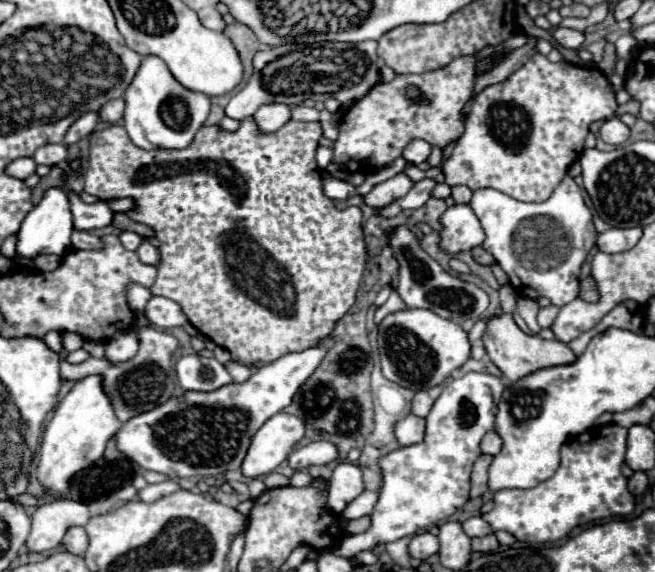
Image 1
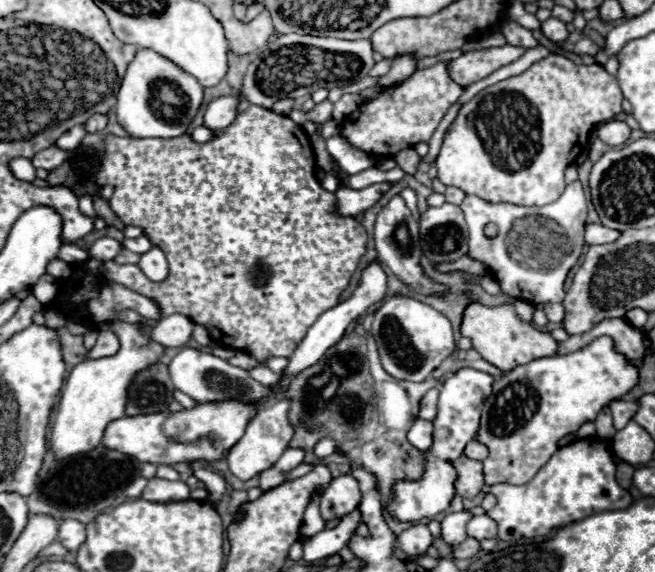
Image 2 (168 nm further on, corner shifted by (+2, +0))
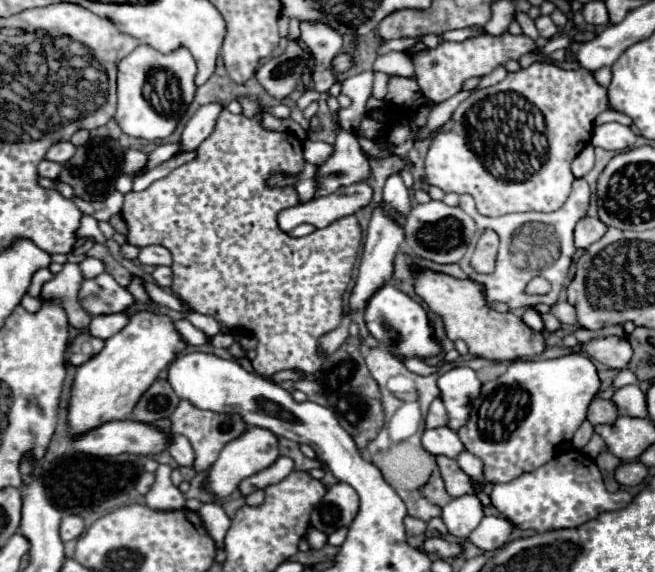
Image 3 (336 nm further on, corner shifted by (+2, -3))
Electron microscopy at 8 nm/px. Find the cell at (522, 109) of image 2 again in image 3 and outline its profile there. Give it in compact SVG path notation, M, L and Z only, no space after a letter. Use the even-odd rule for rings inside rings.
M534 62L528 68L508 74L490 88L474 90L432 138L426 156L426 182L444 192L470 194L484 216L504 216L510 212L554 212L570 194L576 180L570 164L590 142L594 118L608 110L608 92L596 84L588 70L562 70L550 62Z

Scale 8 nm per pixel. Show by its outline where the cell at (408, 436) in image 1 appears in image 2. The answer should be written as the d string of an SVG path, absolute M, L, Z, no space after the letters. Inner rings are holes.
M416 417L414 423L412 423L412 427L408 429L406 437L408 437L410 445L414 445L420 451L426 451L432 445L432 429L434 427L432 427L430 421L424 421L424 419Z

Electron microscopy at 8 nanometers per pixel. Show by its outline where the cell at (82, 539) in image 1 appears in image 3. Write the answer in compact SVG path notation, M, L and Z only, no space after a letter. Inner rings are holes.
M66 516L62 518L62 524L60 524L60 536L64 542L68 540L76 540L80 534L84 532L84 520L80 516Z

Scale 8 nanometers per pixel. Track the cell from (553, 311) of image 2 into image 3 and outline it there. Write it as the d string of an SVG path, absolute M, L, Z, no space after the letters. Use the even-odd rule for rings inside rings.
M556 302L556 304L550 308L550 312L552 312L562 324L568 324L568 326L576 324L576 308L574 308L572 304L568 304L568 302Z

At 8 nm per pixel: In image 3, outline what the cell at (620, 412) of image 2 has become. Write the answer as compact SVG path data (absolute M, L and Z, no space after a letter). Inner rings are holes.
M600 396L592 398L592 404L588 406L588 418L586 418L592 426L612 424L616 418L618 418L618 410L610 400L604 400Z

